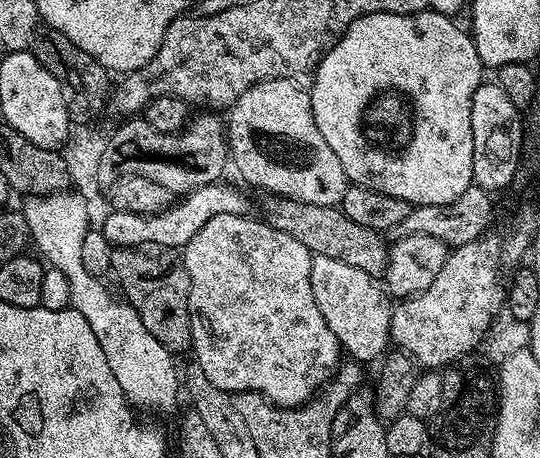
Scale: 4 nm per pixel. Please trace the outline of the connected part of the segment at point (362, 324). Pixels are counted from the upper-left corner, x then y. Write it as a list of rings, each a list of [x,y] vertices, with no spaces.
[[[327,255],[314,257],[311,291],[315,295],[315,303],[319,303],[319,312],[323,314],[323,319],[327,319],[327,327],[335,331],[335,339],[348,356],[349,353],[353,356],[350,358],[354,362],[373,361],[390,348],[389,328],[394,310],[391,298],[374,278],[359,271],[359,267],[339,263],[339,259],[327,259]]]

